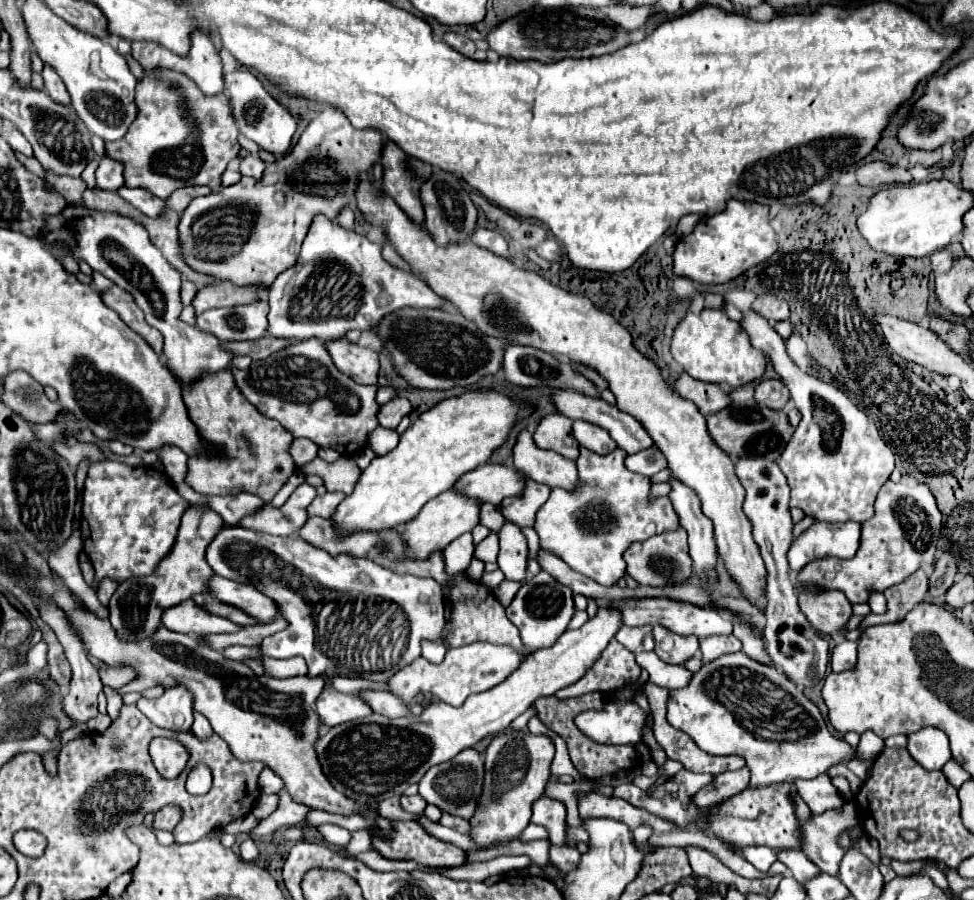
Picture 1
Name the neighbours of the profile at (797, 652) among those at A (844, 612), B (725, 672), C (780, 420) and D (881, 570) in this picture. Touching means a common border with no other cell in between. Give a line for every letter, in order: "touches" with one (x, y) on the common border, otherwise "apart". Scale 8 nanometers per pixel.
A: touches (806, 615)
B: touches (788, 678)
C: touches (756, 456)
D: touches (794, 583)

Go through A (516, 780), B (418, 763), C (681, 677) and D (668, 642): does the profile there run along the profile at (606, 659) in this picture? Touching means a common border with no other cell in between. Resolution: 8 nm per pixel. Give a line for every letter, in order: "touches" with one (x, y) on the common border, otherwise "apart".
A: apart
B: touches (588, 667)
C: touches (636, 661)
D: apart

